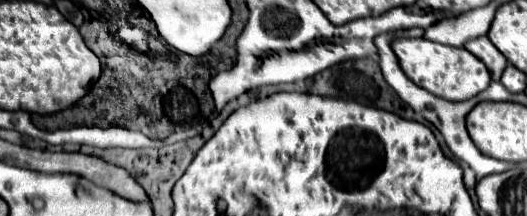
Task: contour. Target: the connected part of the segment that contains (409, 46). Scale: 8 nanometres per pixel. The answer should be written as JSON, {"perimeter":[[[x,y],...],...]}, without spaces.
{"perimeter":[[[396,38],[392,42],[392,50],[400,62],[400,68],[412,82],[416,82],[416,86],[426,88],[444,100],[470,100],[490,84],[488,68],[466,48],[436,44],[426,38]]]}

